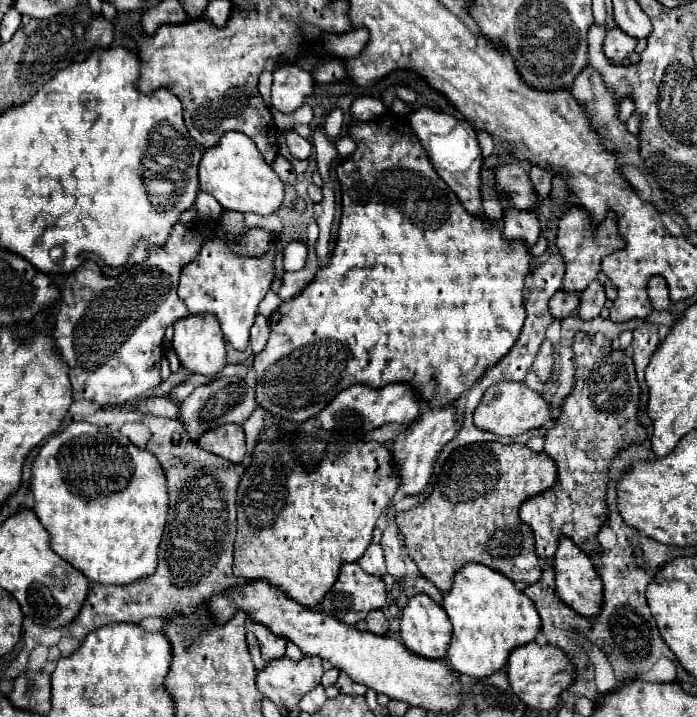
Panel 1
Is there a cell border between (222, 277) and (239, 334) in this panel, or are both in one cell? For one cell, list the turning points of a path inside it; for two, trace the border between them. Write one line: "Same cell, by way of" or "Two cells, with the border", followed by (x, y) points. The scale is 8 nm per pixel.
Same cell, by way of (229, 306)

